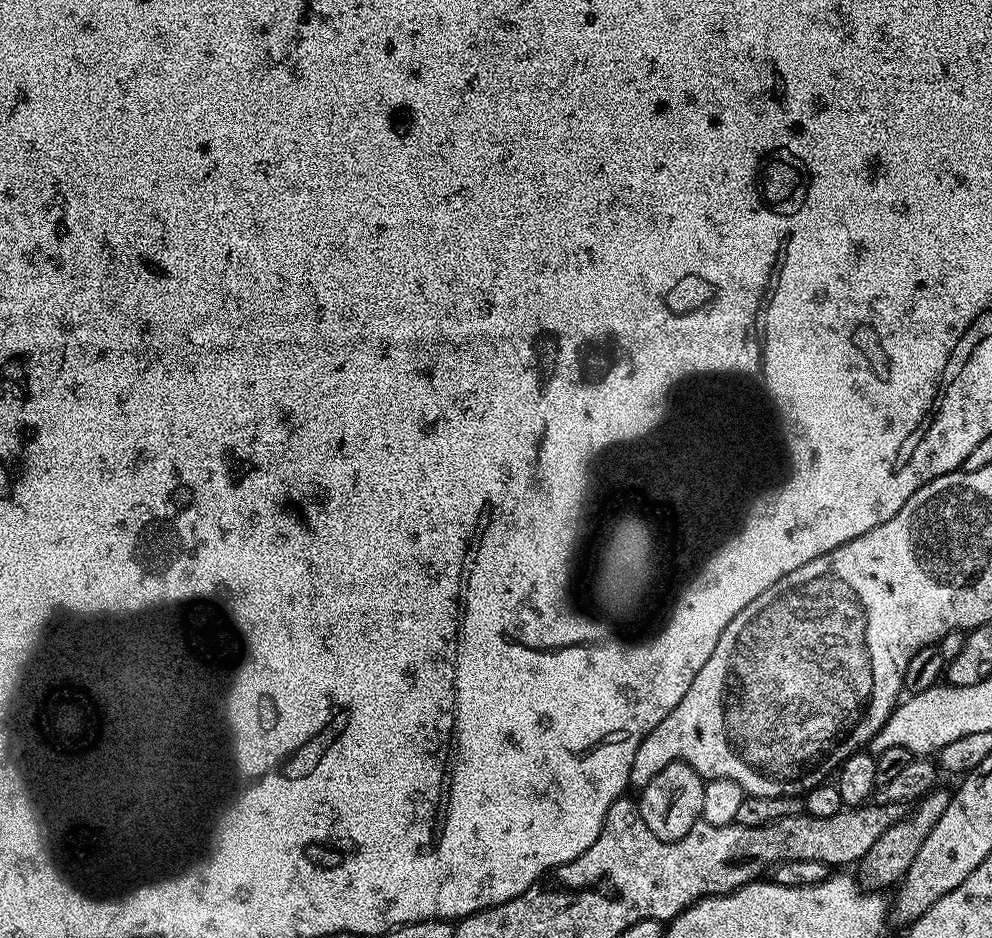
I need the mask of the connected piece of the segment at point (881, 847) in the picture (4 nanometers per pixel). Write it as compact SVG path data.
M943 786L927 792L925 796L915 801L913 808L916 809L909 816L907 813L897 824L890 826L890 830L886 830L886 834L882 834L882 838L878 838L878 842L874 842L874 846L870 846L870 850L866 850L863 860L858 864L858 869L860 868L858 876L865 889L885 890L884 888L890 887L889 889L891 889L893 886L899 885L906 870L910 870L922 842L926 842L930 830L934 830L934 825L942 819L942 814L946 814L949 799L949 789L946 790Z

